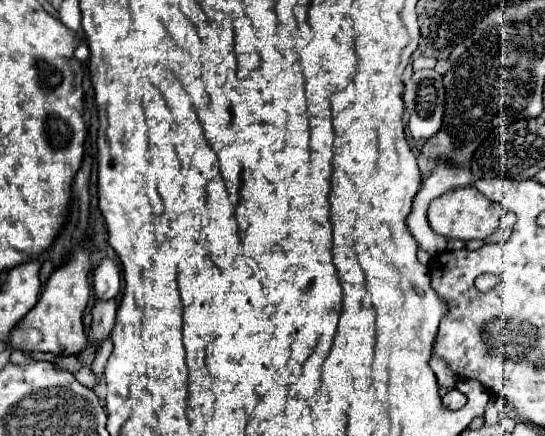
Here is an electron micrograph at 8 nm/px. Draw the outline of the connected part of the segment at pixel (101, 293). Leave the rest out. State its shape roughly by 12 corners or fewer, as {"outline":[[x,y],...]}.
{"outline":[[105,258],[91,276],[97,300],[115,298],[121,268]]}

